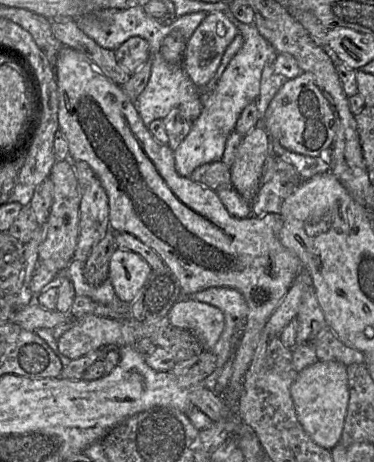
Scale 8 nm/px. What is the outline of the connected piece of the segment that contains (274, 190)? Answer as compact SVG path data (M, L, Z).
M271 153L264 163L261 185L251 203L252 215L280 214L283 201L302 182L303 178L291 163Z

